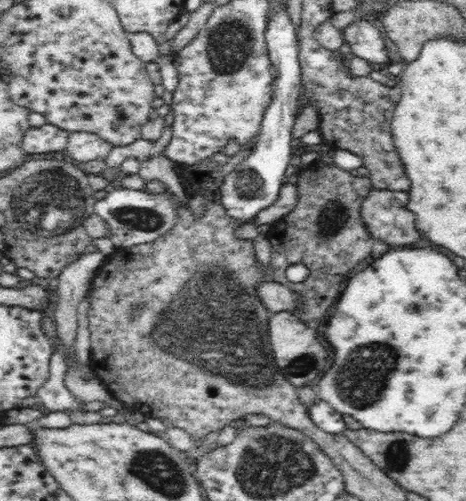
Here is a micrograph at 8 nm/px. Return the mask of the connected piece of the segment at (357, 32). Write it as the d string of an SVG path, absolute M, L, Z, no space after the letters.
M356 19L341 29L343 41L348 43L352 54L365 59L370 65L386 64L388 42L378 23L368 19Z

